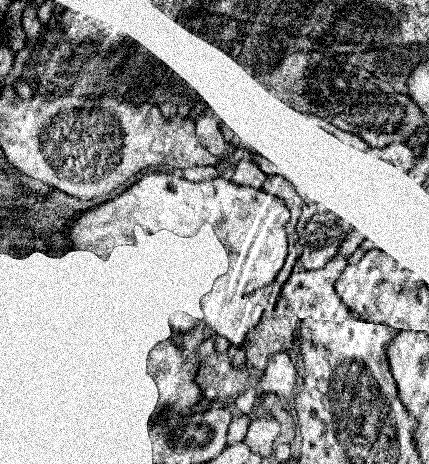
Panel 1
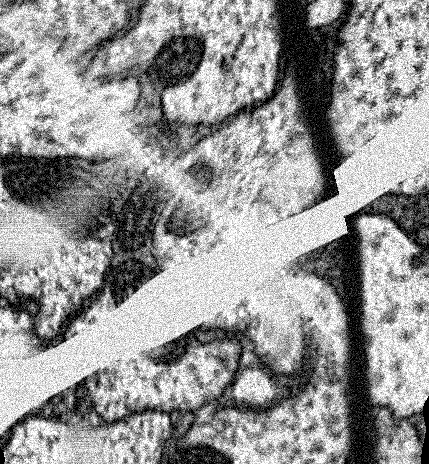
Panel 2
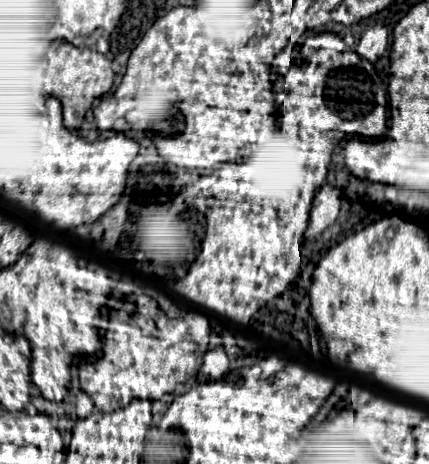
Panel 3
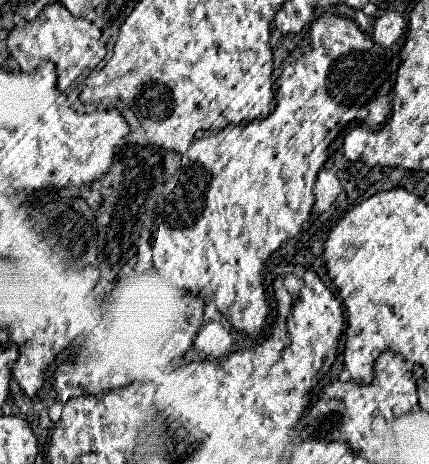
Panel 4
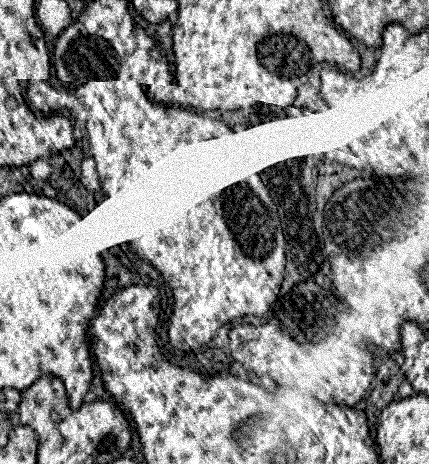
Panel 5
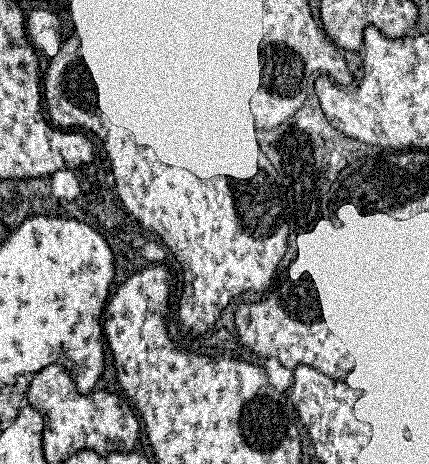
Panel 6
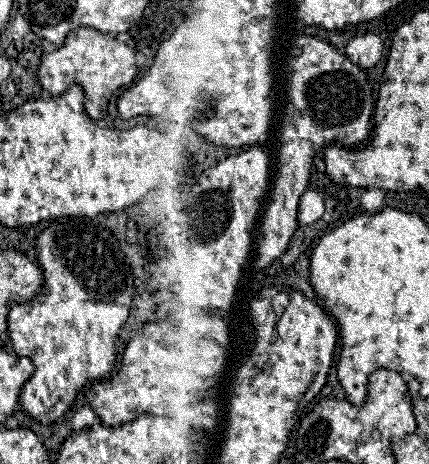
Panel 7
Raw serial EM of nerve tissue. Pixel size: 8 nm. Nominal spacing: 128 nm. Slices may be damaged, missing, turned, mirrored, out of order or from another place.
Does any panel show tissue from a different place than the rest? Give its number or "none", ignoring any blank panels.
1

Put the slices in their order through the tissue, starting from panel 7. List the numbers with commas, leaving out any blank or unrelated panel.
7, 3, 4, 2, 5, 6

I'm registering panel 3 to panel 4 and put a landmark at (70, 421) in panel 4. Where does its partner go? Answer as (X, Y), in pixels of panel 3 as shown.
(82, 434)

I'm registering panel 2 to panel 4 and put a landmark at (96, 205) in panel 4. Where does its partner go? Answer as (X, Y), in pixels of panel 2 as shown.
(114, 196)

